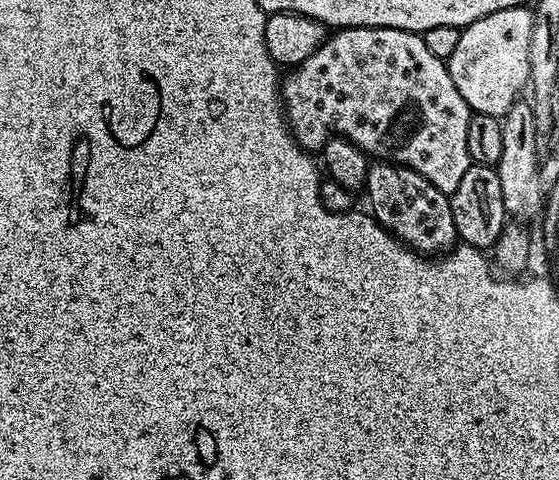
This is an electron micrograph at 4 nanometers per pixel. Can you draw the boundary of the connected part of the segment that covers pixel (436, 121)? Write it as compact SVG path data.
M343 27L282 78L281 100L288 129L295 142L308 151L319 151L334 133L349 139L368 158L404 165L429 179L437 191L457 191L465 171L473 164L466 143L471 108L461 99L444 58L425 47L422 36L407 29L356 29Z

